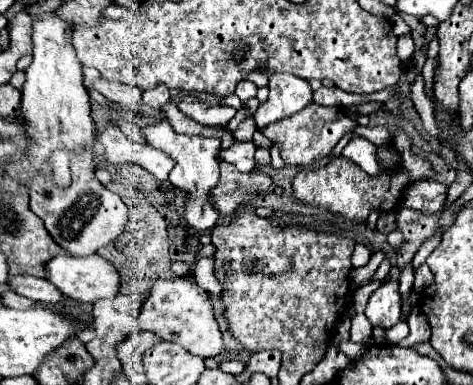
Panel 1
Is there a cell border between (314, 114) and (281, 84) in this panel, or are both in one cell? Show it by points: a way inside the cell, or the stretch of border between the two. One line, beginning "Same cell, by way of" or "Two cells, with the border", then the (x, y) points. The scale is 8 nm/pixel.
Two cells, with the border (261, 129), (272, 126), (273, 123), (279, 122), (279, 119), (289, 118), (291, 115), (297, 114), (303, 107), (309, 106), (309, 103), (313, 102)

